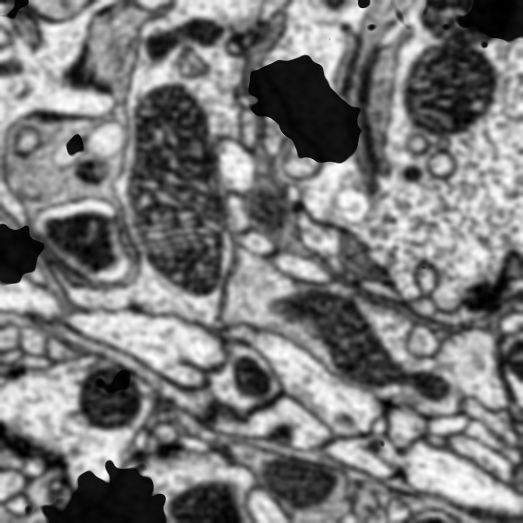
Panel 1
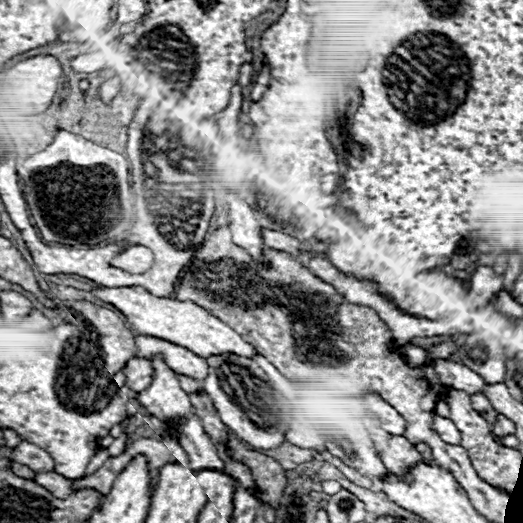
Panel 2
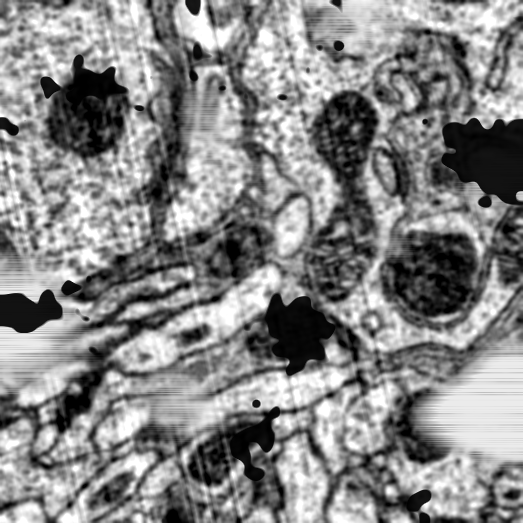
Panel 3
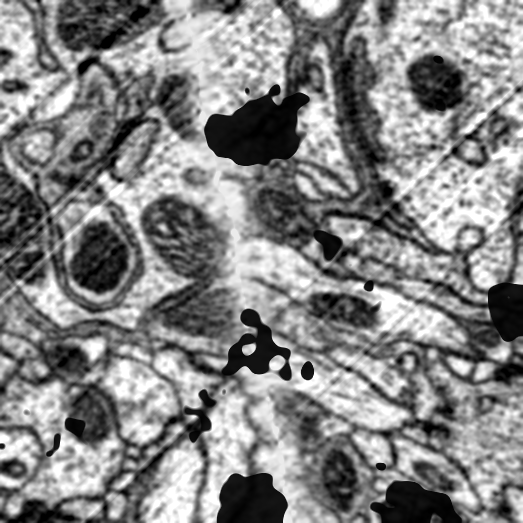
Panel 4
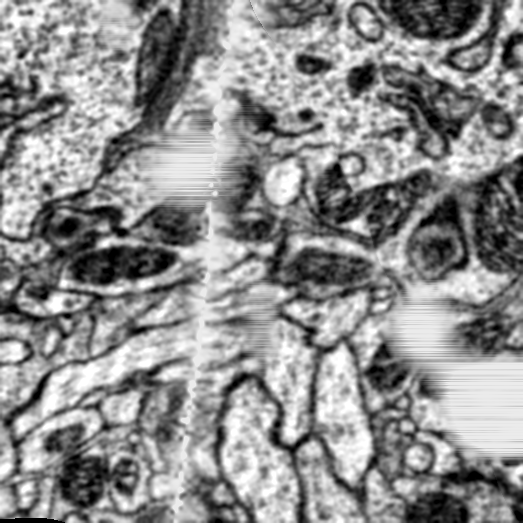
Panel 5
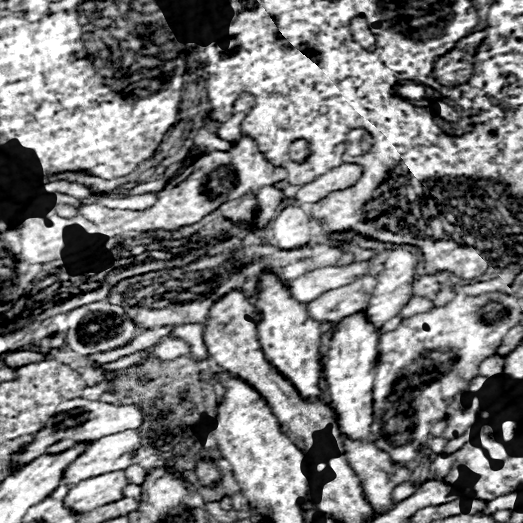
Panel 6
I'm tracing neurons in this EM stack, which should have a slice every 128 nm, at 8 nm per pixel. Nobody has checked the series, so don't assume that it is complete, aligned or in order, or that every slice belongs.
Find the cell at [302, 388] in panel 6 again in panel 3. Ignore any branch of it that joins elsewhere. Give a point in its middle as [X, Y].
[301, 478]

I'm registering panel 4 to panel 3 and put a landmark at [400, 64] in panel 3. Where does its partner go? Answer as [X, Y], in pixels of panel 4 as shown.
[134, 47]

